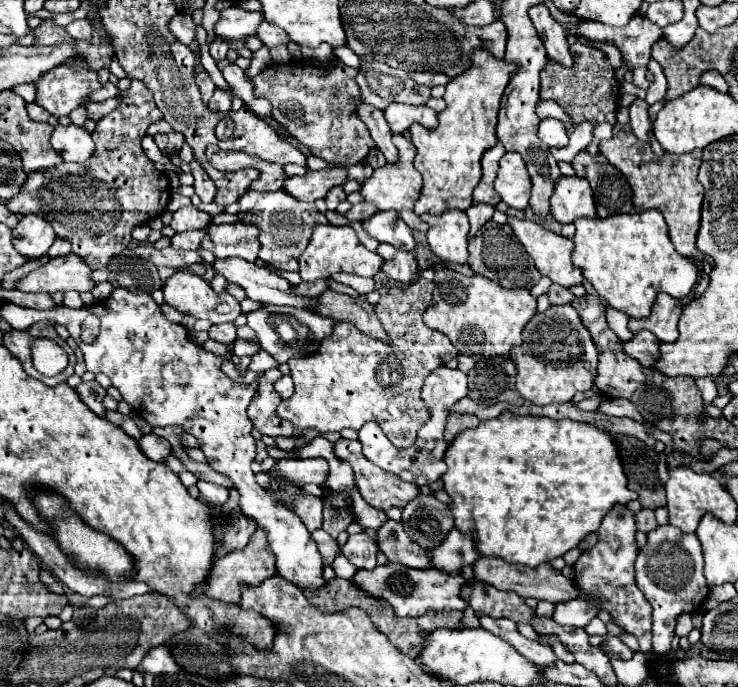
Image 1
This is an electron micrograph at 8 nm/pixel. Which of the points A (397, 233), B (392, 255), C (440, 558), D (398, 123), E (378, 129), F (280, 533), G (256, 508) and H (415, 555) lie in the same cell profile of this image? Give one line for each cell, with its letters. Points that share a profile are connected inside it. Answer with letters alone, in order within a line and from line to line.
A
B
C
D
E
F G
H

